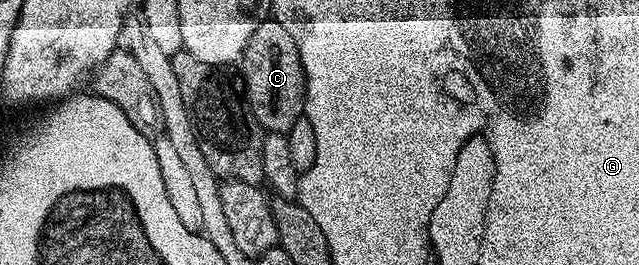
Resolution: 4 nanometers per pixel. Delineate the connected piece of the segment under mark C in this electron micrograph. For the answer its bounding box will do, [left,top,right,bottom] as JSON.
[239,17,305,133]

